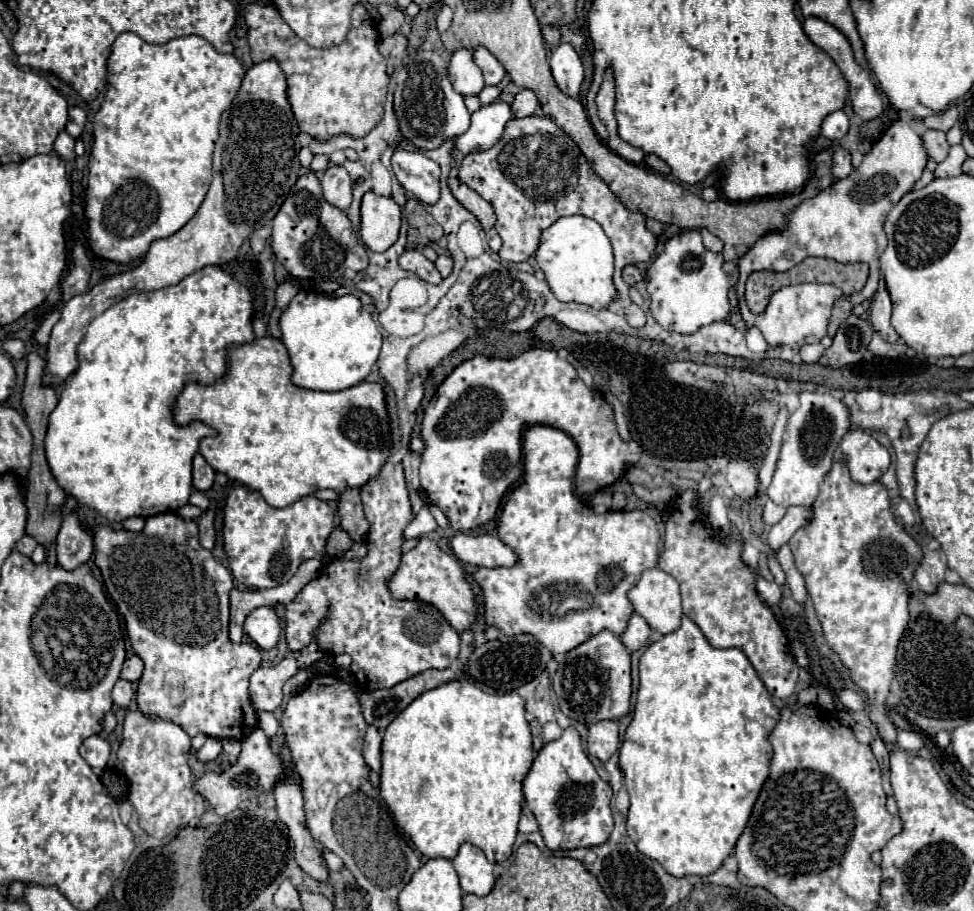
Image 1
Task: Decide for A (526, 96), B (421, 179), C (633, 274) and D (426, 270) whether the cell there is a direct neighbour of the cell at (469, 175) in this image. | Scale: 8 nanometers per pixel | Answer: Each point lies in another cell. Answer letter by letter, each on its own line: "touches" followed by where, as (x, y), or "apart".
A: touches (524, 117)
B: apart
C: touches (622, 273)
D: apart

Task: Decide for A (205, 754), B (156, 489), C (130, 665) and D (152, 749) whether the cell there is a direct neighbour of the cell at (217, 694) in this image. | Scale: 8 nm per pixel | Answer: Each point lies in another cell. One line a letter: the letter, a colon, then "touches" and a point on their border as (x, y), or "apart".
A: touches (214, 738)
B: touches (160, 513)
C: touches (143, 664)
D: touches (166, 720)

